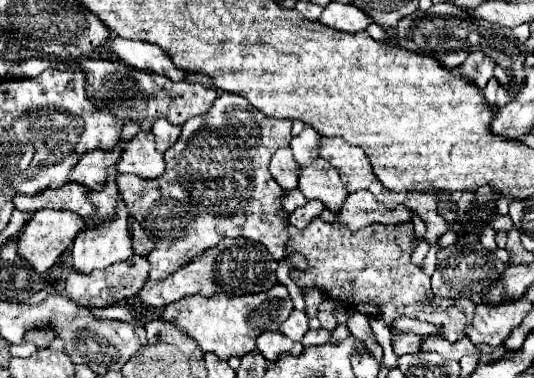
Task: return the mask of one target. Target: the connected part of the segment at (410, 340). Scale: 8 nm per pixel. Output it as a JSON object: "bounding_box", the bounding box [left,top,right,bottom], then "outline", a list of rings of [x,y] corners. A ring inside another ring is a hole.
{"bounding_box":[392,331,424,355],"outline":[[[392,331],[392,349],[396,355],[404,355],[404,353],[416,353],[416,347],[420,347],[420,343],[424,341],[424,337],[420,335],[396,335],[396,331]]]}

